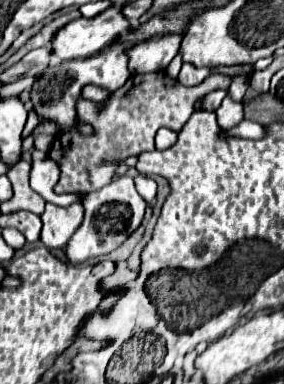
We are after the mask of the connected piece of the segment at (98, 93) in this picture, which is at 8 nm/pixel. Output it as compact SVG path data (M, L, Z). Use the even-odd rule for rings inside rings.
M87 84L85 88L83 88L83 96L87 98L87 100L105 100L105 98L109 97L110 92L107 90L93 86L93 84Z

